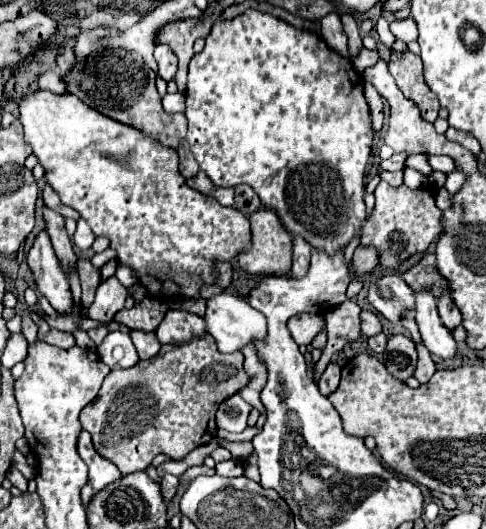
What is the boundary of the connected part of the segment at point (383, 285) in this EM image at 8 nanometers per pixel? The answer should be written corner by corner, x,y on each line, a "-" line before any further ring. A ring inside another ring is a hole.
397,272
373,282
367,300
389,322
401,322
405,312
415,310
415,292

